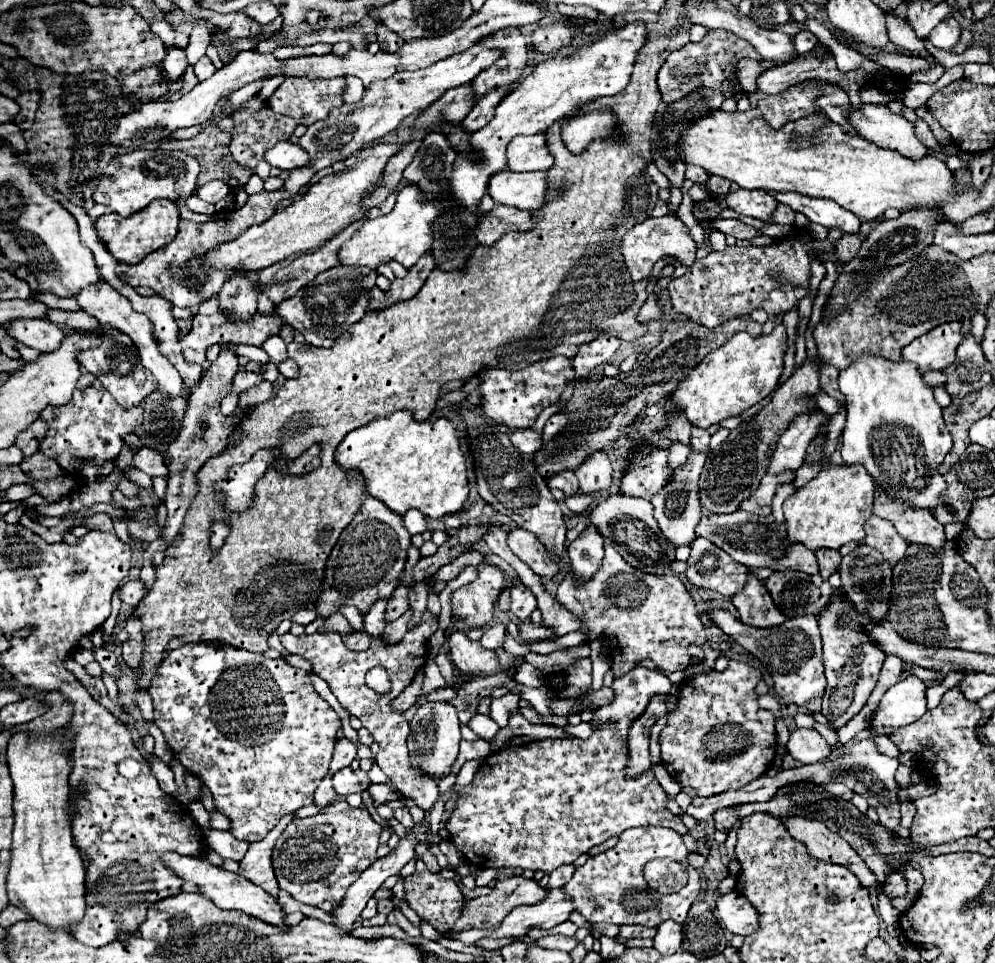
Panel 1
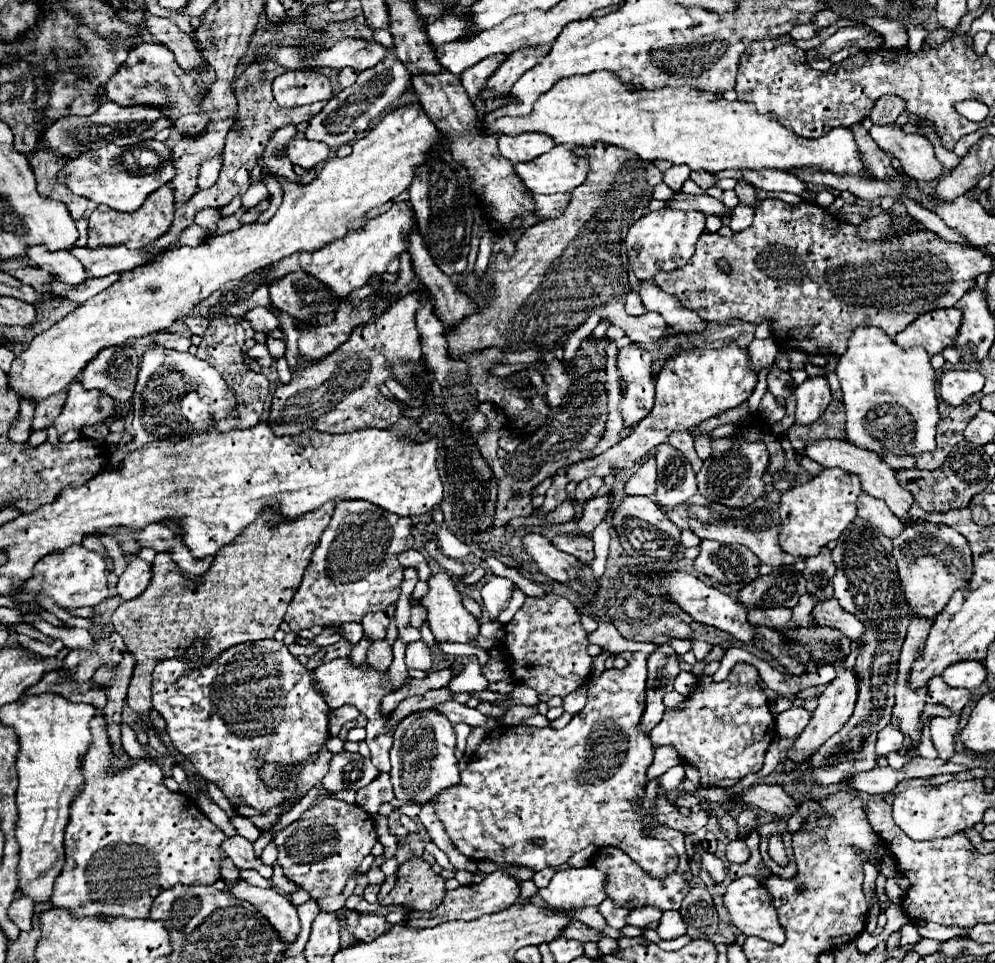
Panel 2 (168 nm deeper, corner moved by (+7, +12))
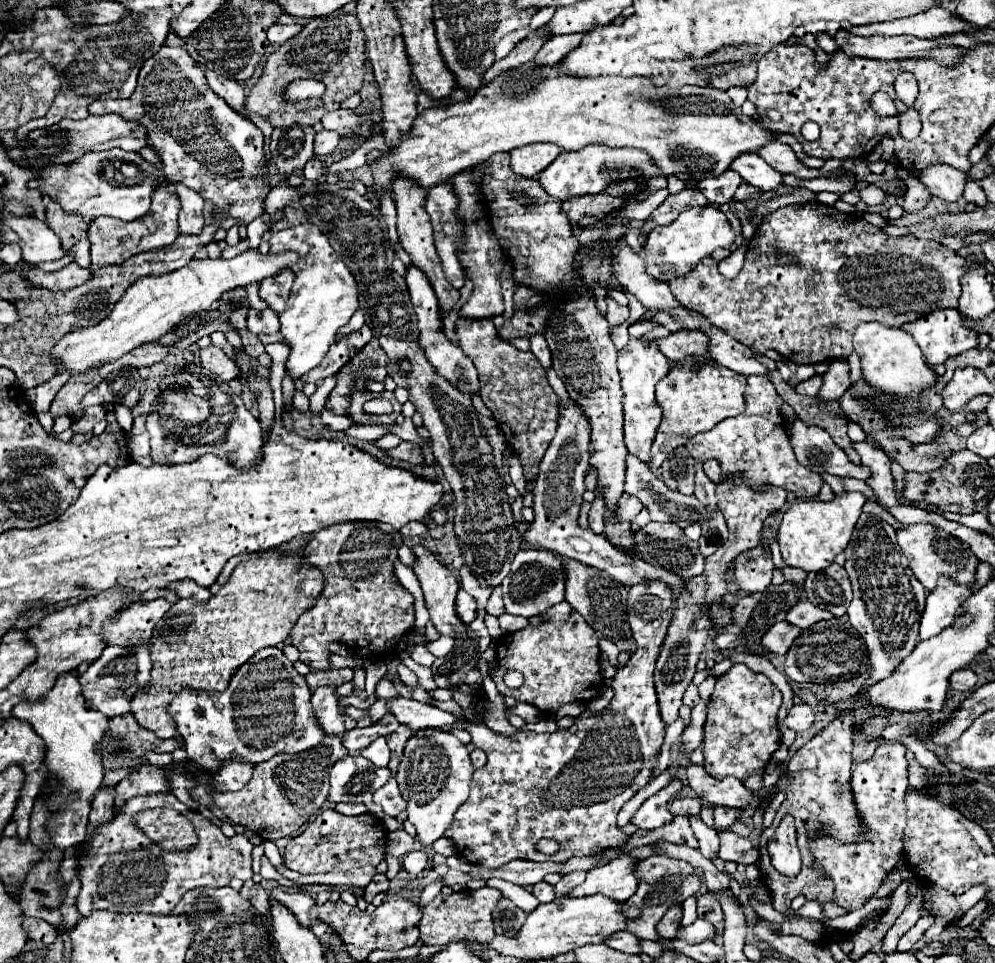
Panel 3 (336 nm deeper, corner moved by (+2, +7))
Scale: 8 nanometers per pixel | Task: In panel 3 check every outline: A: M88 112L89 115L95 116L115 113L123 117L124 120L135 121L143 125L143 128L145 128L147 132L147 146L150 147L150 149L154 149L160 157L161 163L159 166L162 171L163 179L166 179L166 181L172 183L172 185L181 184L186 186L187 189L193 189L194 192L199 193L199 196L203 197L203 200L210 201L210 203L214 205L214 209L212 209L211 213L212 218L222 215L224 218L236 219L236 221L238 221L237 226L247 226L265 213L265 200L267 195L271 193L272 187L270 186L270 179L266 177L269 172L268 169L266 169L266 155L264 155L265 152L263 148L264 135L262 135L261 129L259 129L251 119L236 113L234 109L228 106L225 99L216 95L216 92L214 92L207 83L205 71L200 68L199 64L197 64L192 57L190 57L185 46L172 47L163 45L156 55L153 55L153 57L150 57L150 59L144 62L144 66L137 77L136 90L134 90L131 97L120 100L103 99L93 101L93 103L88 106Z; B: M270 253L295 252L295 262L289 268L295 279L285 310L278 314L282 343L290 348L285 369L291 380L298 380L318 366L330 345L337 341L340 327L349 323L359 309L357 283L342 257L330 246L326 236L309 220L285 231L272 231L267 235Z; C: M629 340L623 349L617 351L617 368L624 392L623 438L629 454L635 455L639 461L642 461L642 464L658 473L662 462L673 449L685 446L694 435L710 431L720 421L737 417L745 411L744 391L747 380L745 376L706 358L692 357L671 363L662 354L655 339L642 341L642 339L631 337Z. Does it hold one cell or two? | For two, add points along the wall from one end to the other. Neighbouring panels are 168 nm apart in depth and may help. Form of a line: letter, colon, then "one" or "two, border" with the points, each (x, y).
A: one
B: one
C: two, border (672, 363), (654, 389), (655, 400), (662, 414), (650, 447), (649, 465)

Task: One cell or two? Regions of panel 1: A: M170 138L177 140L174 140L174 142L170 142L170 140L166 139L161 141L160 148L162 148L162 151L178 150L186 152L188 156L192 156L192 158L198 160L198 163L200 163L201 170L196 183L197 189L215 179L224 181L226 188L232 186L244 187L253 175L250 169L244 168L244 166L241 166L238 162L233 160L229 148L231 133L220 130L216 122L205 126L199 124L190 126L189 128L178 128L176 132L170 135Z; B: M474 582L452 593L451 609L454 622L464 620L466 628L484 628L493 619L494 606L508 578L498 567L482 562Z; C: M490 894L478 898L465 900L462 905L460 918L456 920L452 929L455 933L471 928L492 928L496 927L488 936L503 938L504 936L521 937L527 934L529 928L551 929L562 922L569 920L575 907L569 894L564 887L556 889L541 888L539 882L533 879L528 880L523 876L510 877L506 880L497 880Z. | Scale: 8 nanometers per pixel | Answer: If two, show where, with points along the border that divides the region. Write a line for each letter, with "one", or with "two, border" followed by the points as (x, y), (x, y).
A: two, border (204, 126), (189, 139), (177, 139)
B: one
C: two, border (551, 889), (536, 903), (514, 907), (496, 927)

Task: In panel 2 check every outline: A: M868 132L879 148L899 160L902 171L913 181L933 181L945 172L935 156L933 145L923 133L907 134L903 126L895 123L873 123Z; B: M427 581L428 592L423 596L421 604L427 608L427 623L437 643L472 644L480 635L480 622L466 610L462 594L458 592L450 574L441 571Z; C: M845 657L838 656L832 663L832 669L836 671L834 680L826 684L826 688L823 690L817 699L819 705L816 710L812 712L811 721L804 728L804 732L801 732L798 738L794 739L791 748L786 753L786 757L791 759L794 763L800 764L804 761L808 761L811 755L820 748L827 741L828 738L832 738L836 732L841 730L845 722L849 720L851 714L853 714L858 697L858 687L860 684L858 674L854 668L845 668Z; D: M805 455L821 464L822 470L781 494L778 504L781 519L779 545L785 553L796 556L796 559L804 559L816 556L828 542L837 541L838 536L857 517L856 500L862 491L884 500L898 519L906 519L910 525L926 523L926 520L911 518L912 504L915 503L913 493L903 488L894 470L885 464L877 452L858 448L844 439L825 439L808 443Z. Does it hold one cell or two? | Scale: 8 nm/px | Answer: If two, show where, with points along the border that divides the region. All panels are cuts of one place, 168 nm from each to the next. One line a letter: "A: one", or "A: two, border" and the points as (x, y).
A: one
B: one
C: one
D: two, border (822, 467), (835, 466), (851, 471), (860, 479), (862, 490)

